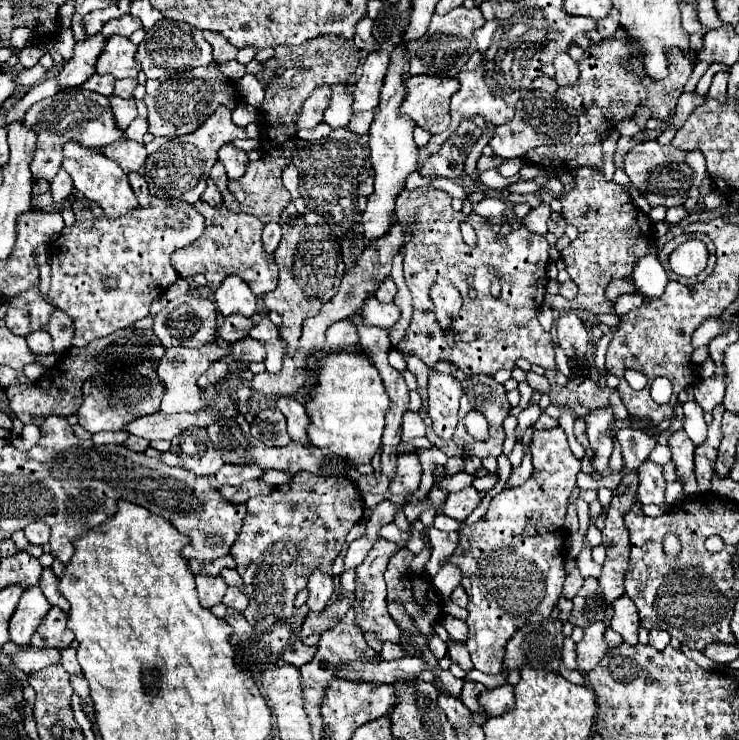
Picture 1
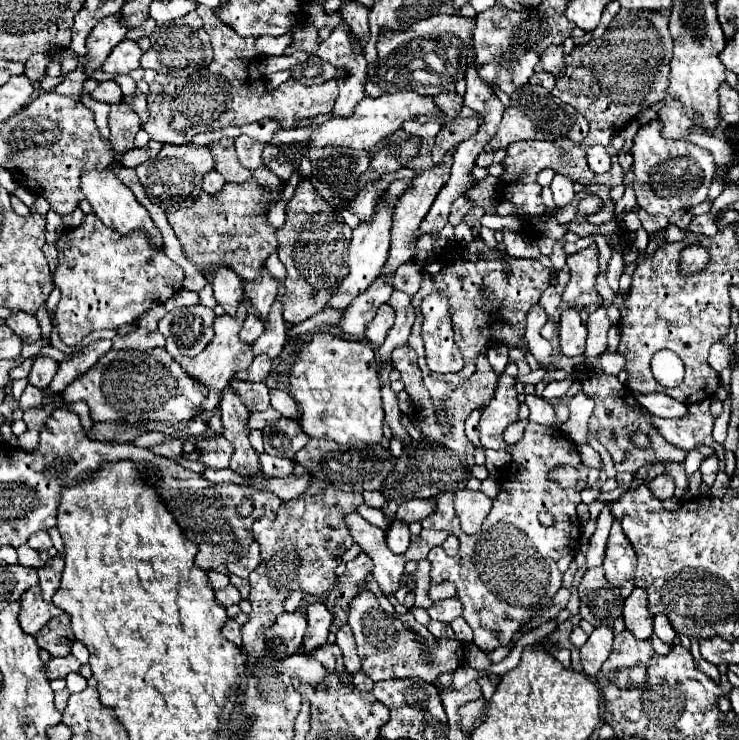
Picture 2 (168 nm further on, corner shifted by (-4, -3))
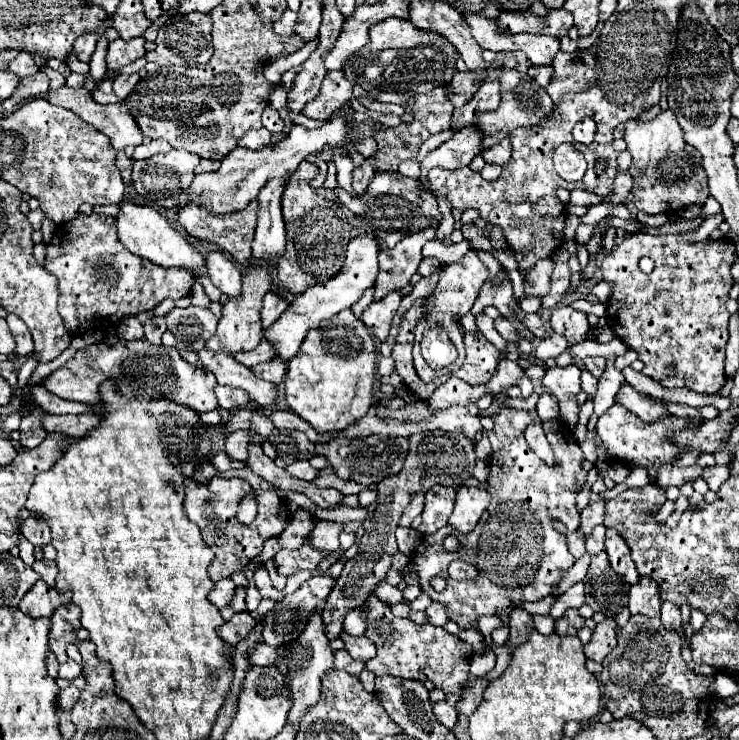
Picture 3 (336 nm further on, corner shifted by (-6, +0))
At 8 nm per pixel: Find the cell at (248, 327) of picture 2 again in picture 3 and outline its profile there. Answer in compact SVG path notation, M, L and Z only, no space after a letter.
M268 292L264 296L264 306L262 306L262 324L264 328L268 328L270 324L274 324L274 320L288 308L288 300L280 294Z

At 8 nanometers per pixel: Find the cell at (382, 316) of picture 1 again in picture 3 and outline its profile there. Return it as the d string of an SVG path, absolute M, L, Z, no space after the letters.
M388 294L380 302L372 302L360 316L360 320L368 326L372 336L378 342L384 342L388 338L388 330L394 318L394 312L400 306L400 296L398 294Z

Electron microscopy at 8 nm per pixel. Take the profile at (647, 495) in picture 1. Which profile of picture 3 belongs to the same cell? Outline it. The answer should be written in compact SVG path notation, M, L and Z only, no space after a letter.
M666 464L662 468L660 476L660 486L667 489L668 486L684 486L686 482L694 482L696 478L702 476L702 466L676 466L676 464Z

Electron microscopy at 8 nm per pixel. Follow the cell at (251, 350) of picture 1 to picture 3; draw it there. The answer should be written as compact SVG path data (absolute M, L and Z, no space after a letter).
M268 360L268 362L262 362L258 366L252 368L252 372L260 378L260 380L266 380L266 382L272 382L272 384L282 384L284 380L284 374L286 374L286 364L280 362L280 360Z

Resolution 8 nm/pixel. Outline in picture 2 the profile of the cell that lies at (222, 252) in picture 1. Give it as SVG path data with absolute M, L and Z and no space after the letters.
M254 179L240 185L228 183L218 195L206 195L202 191L192 207L168 213L168 223L180 239L186 259L200 269L224 265L236 271L242 279L256 281L262 275L264 259L278 247L276 229L266 221L266 215L260 215L258 211L260 201L264 199L266 195Z

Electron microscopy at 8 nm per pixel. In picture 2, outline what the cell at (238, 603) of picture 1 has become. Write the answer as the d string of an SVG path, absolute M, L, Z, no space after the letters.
M230 583L228 587L216 591L216 601L224 607L230 607L230 605L238 605L242 601L242 597L240 597L240 591Z

